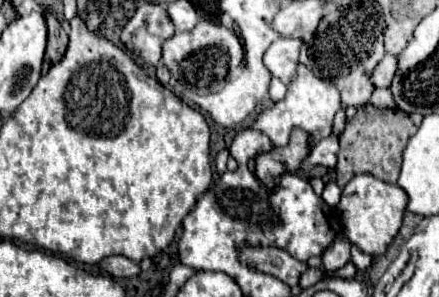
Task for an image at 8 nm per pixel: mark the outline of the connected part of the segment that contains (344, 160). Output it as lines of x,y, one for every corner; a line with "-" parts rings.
370,103
358,107
354,119
346,123
346,129
340,135
336,185
344,187
354,175
360,175
360,173
370,173
386,183
394,183
400,175
402,153
410,139
410,131
416,131
416,129
418,127
400,109
374,109
374,105

